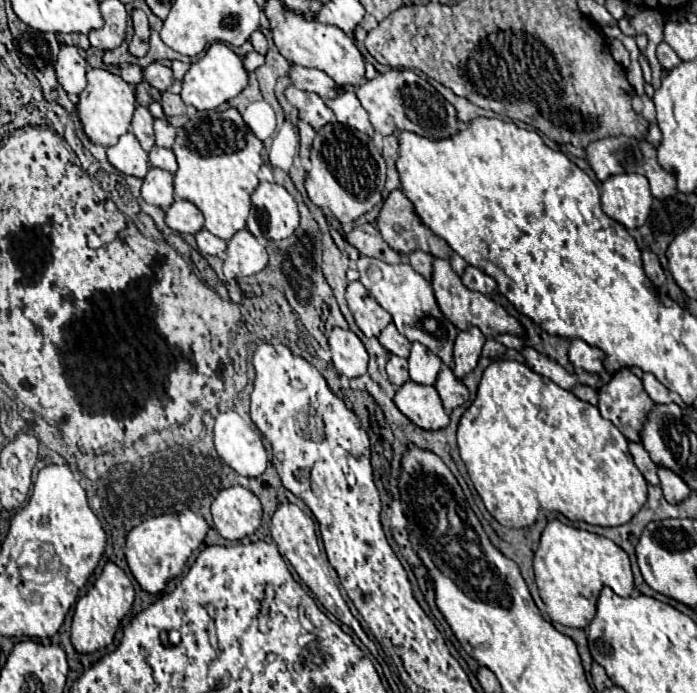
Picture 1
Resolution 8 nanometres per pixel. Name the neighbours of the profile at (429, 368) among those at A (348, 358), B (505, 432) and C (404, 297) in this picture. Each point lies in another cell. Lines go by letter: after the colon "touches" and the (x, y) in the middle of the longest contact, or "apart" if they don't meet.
A: apart
B: apart
C: touches (429, 350)

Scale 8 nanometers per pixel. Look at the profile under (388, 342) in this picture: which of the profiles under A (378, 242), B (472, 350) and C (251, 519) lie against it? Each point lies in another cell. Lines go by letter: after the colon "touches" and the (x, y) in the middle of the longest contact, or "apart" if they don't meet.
A: apart
B: apart
C: apart

